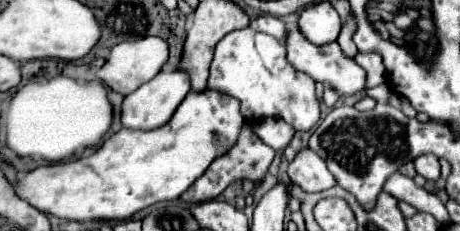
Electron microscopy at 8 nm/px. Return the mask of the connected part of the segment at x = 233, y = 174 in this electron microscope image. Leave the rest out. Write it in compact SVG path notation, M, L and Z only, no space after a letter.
M246 125L246 127L242 129L242 133L240 133L240 141L238 141L228 153L224 153L222 157L218 157L218 159L206 169L206 175L202 175L202 179L198 179L198 183L194 183L194 187L190 187L190 191L186 191L186 193L182 195L182 199L188 201L188 203L210 201L210 199L218 197L232 181L238 181L238 179L260 181L260 179L266 175L266 171L268 171L268 167L270 167L274 155L276 155L276 151L274 151L272 147L264 145L264 143L252 133L250 125Z

